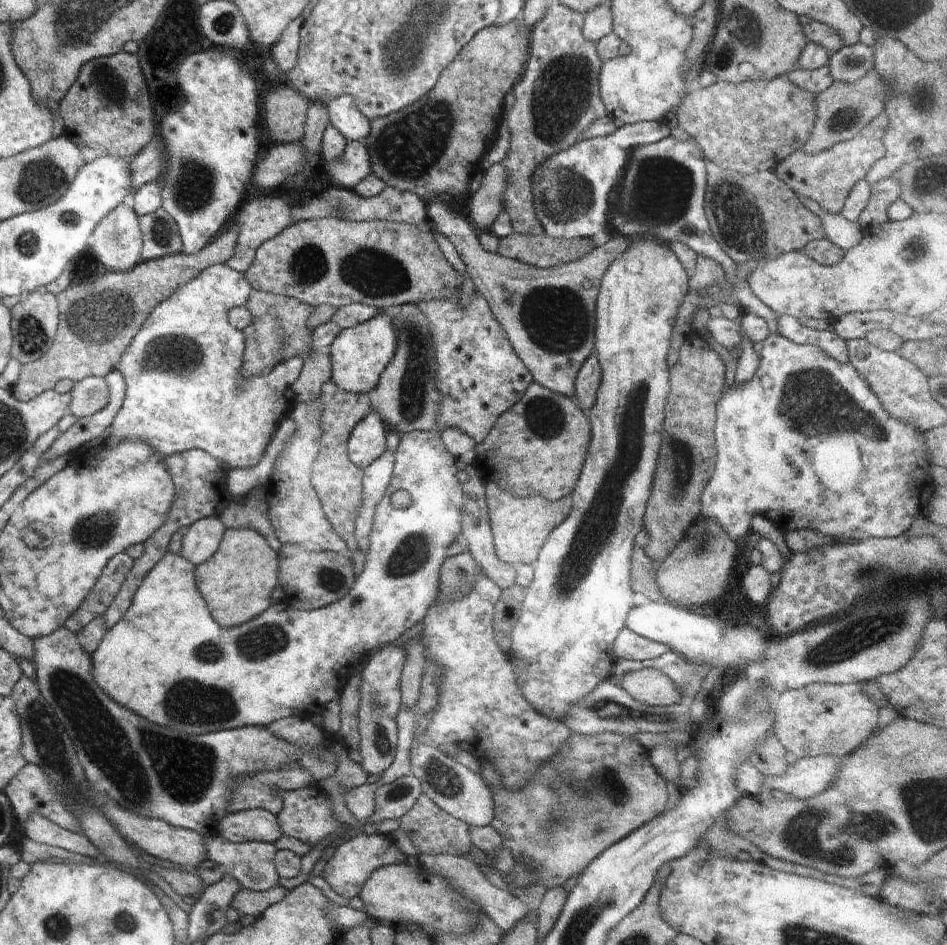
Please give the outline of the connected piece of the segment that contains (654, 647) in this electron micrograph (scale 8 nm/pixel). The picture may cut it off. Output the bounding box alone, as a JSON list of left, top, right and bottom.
[613,627,670,661]

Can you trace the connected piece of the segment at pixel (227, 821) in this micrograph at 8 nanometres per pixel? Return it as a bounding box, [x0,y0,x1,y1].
[218,809,283,843]

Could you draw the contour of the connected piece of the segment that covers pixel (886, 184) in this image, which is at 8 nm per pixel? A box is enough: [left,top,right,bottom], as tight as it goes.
[858,178,900,229]

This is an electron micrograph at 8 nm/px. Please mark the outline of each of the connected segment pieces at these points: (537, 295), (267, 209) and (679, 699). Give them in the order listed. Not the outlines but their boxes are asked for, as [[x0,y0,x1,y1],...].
[[426,201,631,396],[225,197,293,274],[620,668,685,707]]

